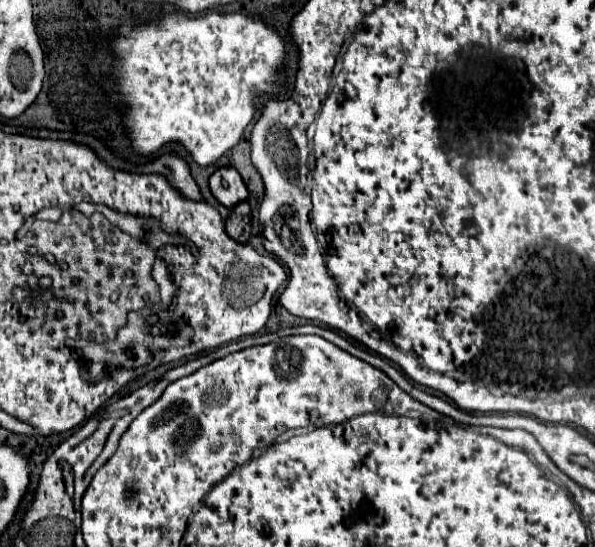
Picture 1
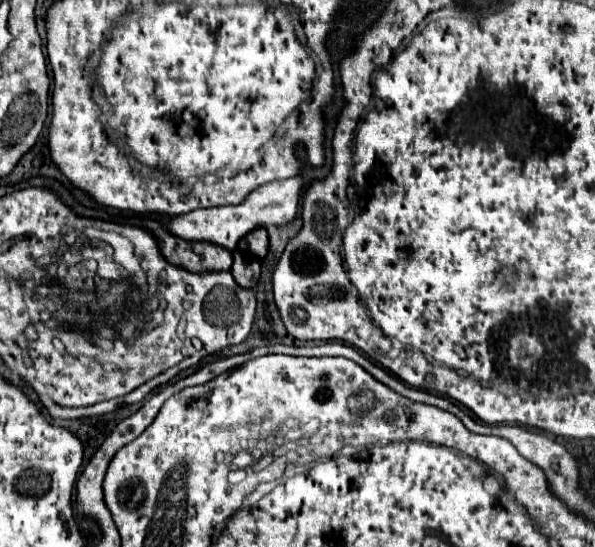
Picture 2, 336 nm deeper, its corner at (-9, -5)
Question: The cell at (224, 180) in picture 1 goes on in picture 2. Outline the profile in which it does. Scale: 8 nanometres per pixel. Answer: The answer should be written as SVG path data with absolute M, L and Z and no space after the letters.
M253 230L253 234L247 234L247 238L243 238L239 242L239 250L263 260L267 256L267 250L269 250L267 230Z

